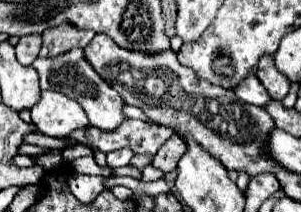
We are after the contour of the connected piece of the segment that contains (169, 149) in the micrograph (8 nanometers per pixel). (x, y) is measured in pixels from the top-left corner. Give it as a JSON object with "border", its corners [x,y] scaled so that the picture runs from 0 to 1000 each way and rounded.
{"border":[[[575,637],[575,646],[555,656],[555,665],[535,684],[535,703],[522,712],[522,731],[515,731],[515,750],[508,750],[508,778],[515,778],[522,797],[535,797],[542,816],[561,816],[561,807],[575,807],[575,797],[588,788],[588,769],[595,769],[608,712],[615,712],[615,665],[608,665],[595,637]]]}

